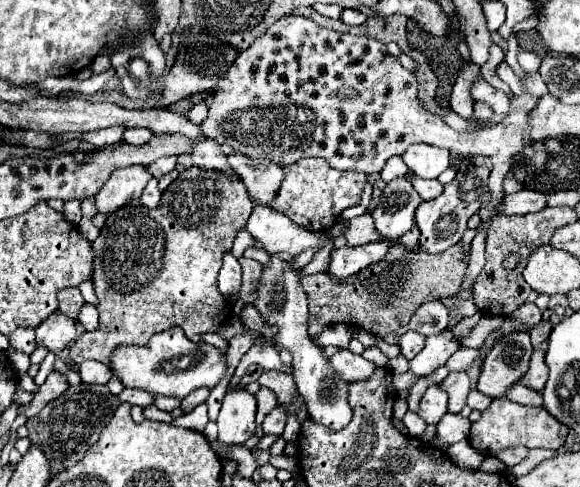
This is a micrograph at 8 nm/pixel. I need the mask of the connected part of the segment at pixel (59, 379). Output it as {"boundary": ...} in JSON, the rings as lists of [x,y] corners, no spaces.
{"boundary":[[[51,372],[51,374],[47,376],[47,380],[41,384],[41,388],[37,390],[33,402],[31,402],[29,406],[23,406],[21,412],[23,412],[27,418],[31,418],[31,416],[37,414],[47,402],[51,402],[53,398],[57,398],[67,386],[69,386],[69,384],[67,384],[65,376],[61,376],[61,374],[57,374],[57,372]]]}

